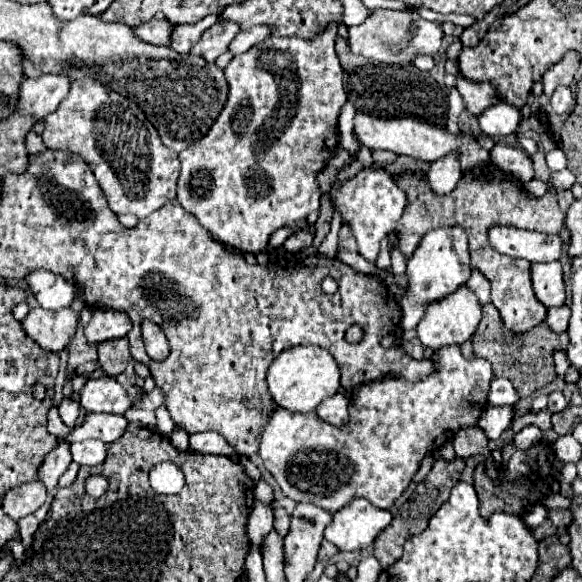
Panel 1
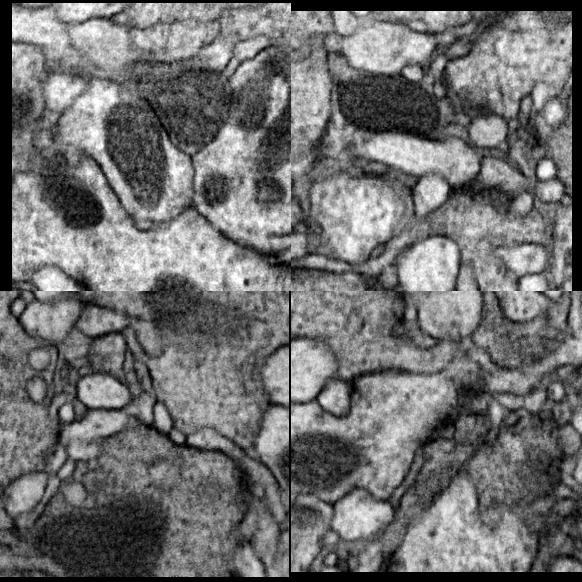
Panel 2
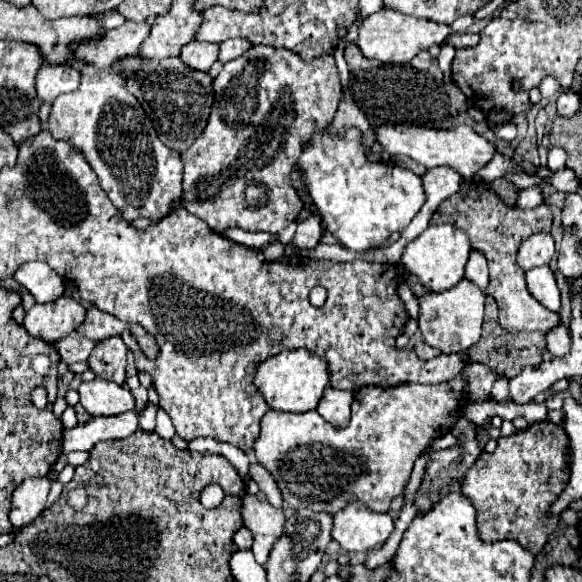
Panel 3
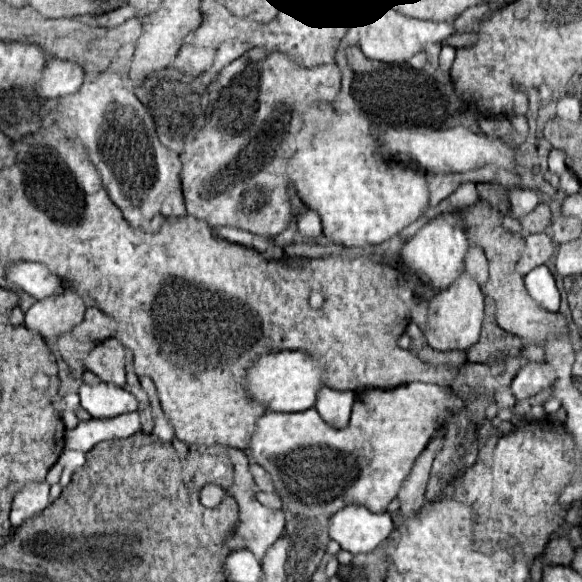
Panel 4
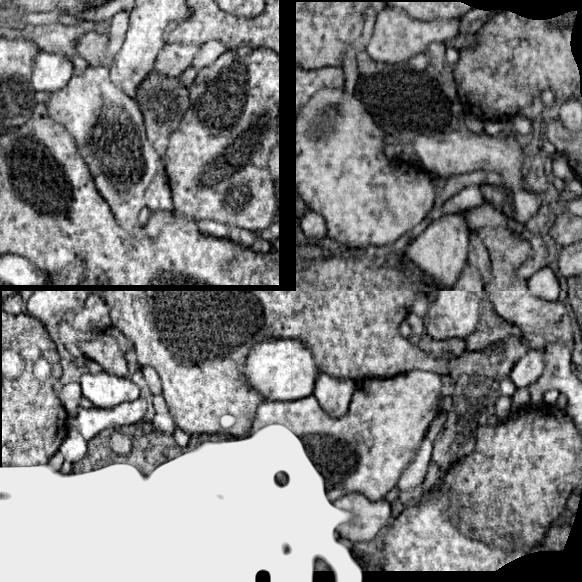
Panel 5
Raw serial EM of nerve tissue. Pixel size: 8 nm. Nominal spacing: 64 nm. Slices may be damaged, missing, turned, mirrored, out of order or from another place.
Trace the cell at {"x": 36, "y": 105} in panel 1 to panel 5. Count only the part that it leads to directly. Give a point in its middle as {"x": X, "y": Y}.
{"x": 53, "y": 71}

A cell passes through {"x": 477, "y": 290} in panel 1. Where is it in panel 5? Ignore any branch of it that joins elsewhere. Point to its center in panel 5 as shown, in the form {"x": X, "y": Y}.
{"x": 478, "y": 255}

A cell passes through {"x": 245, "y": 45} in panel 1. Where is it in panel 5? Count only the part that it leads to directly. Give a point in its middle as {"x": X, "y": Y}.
{"x": 207, "y": 55}

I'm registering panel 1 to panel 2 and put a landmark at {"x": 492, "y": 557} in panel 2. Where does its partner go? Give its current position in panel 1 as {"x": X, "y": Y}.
{"x": 492, "y": 567}

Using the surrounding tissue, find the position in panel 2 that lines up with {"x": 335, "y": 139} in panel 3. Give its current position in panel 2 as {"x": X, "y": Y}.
{"x": 325, "y": 150}

